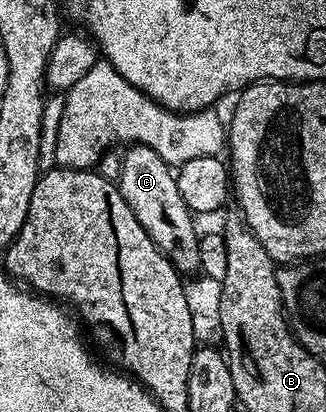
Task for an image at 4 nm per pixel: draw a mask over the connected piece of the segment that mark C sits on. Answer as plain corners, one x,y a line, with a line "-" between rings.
129,145
121,157
121,174
119,180
120,194
130,204
138,224
146,228
150,240
158,247
168,261
181,272
199,271
198,229
192,221
194,215
189,210
186,200
182,200
182,192
178,192
178,184
173,167
145,146

